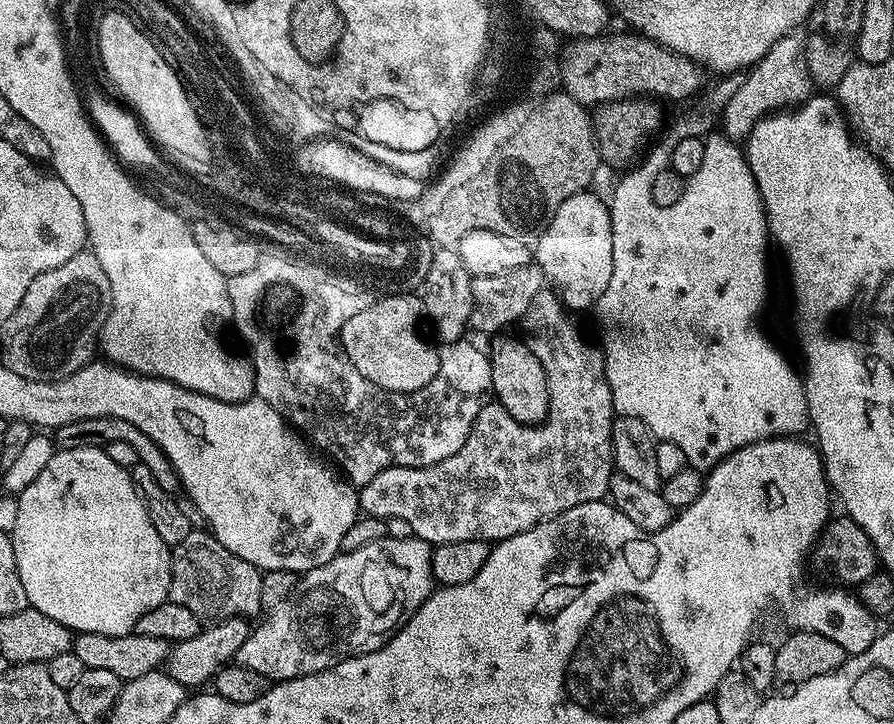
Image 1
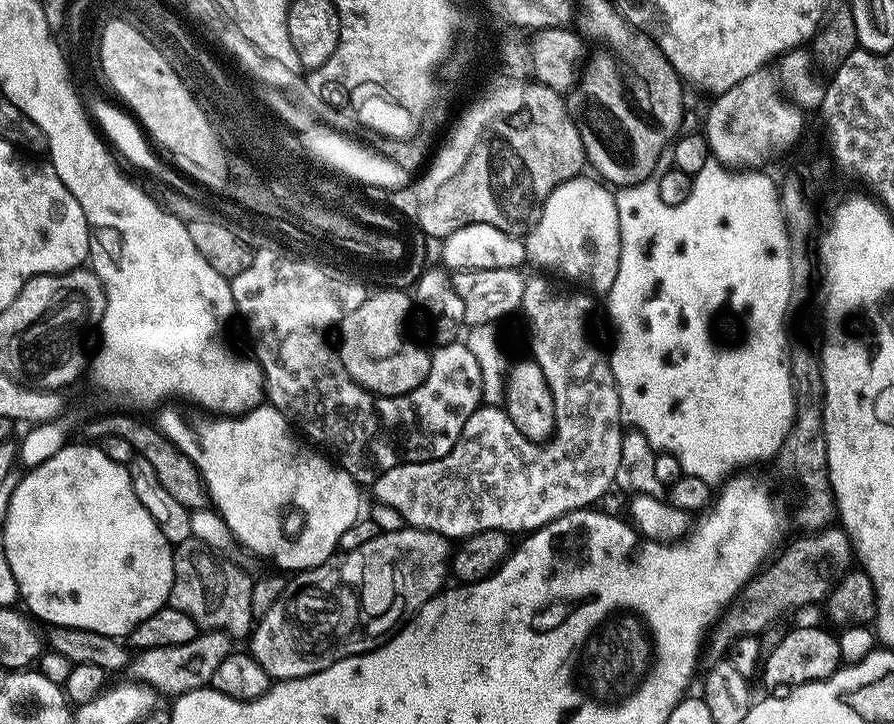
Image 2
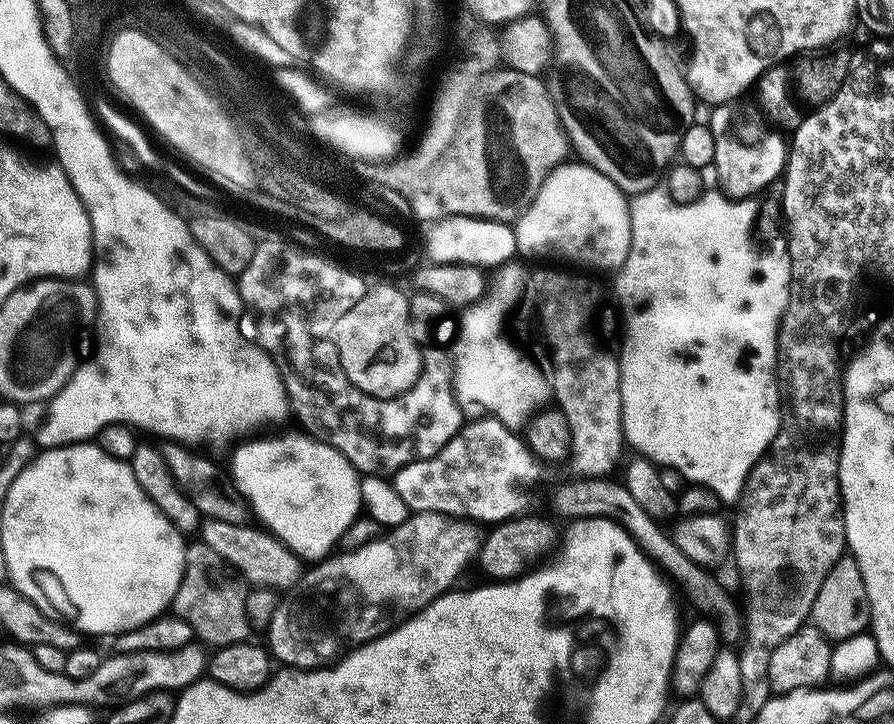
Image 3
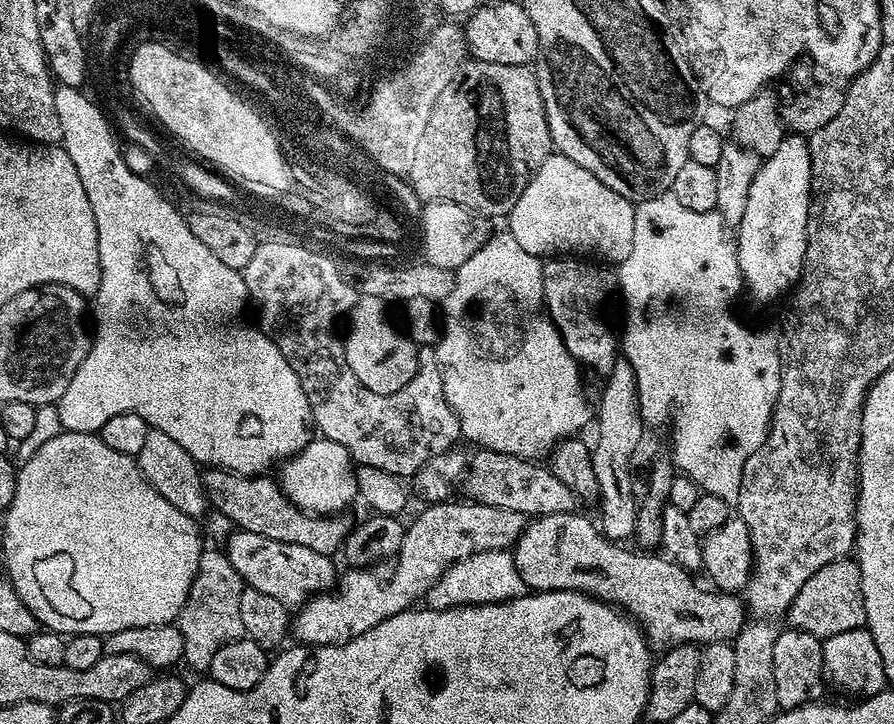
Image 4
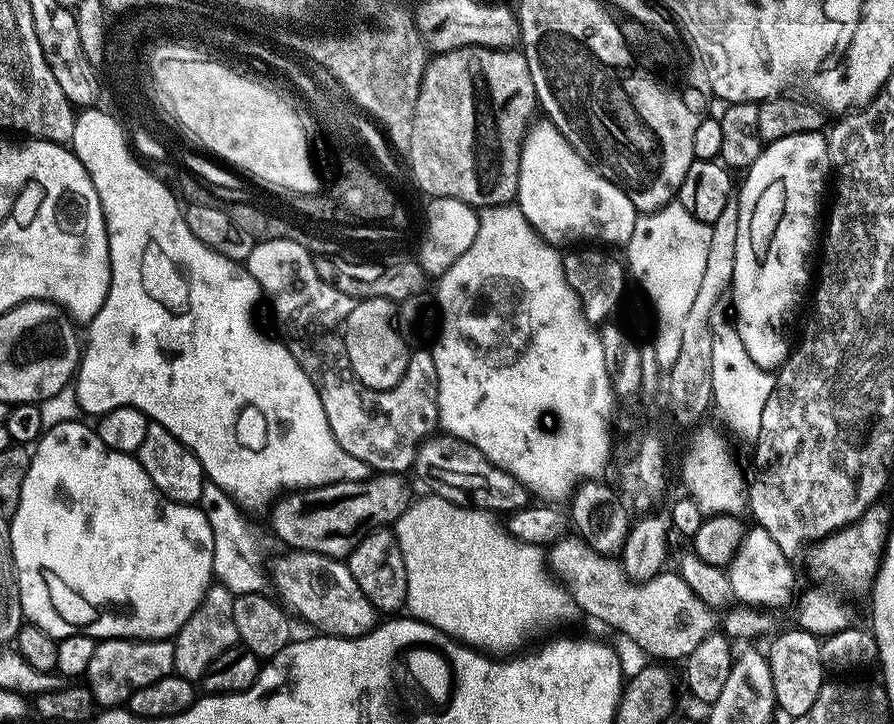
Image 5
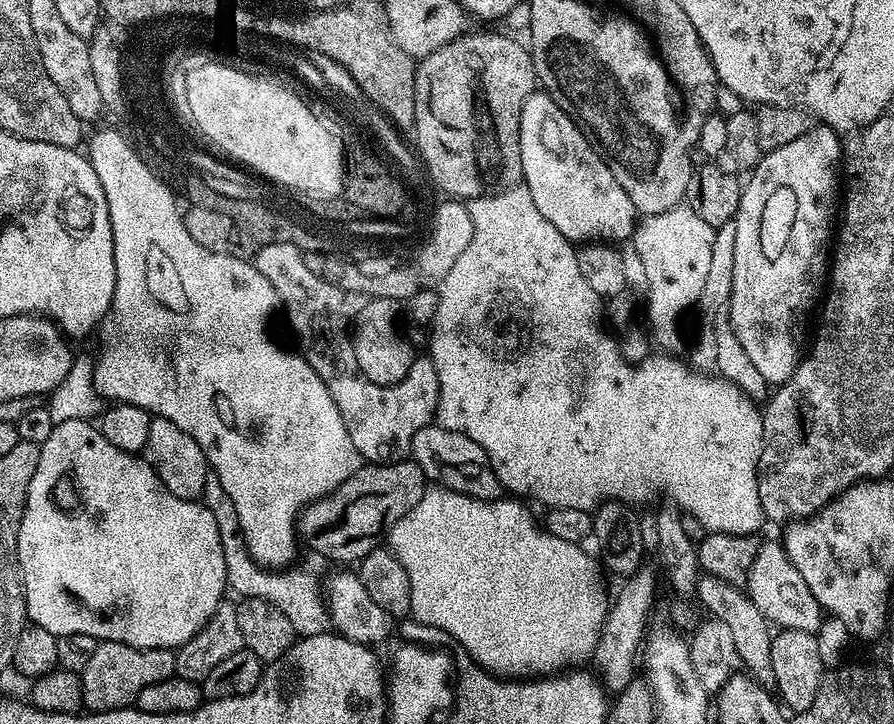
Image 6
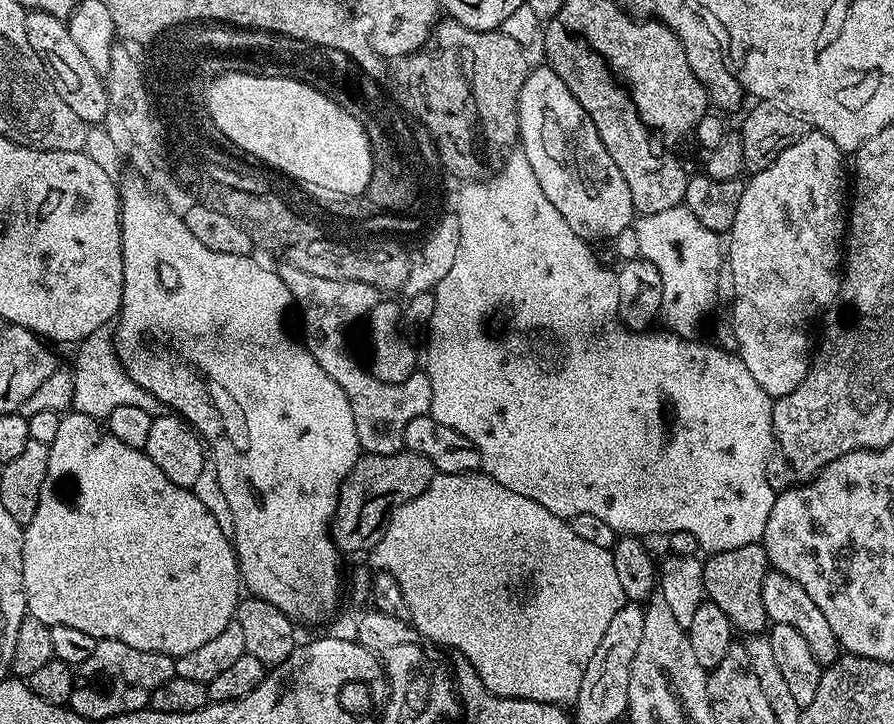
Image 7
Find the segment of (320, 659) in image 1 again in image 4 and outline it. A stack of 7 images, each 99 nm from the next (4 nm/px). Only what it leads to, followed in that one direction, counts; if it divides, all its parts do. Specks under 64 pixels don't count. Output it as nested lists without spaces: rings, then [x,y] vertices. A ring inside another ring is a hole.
[[[432,502],[425,512],[420,512],[404,530],[402,546],[391,565],[392,573],[385,580],[380,580],[379,571],[372,568],[349,567],[348,573],[339,577],[338,583],[331,590],[321,592],[300,605],[290,624],[290,632],[297,636],[304,646],[319,646],[321,644],[345,644],[347,640],[366,634],[378,622],[390,618],[399,612],[406,612],[417,603],[419,598],[427,597],[428,591],[434,587],[436,580],[444,573],[449,564],[457,564],[475,552],[502,552],[511,549],[524,532],[526,518],[518,514],[518,510],[502,510],[502,506],[486,506],[475,502],[468,504],[452,504],[453,502]]]

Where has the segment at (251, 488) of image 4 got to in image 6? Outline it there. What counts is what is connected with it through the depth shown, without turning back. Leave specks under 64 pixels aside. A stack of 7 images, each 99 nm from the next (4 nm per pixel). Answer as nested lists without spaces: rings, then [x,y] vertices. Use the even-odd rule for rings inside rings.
[[[405,458],[396,460],[392,464],[365,463],[353,476],[345,476],[342,486],[338,486],[328,496],[315,500],[309,504],[298,517],[298,536],[313,548],[317,557],[325,561],[337,560],[337,565],[352,566],[359,561],[362,555],[360,540],[368,540],[371,536],[383,537],[398,522],[398,518],[405,516],[424,496],[426,481],[422,470],[416,465],[415,460]]]

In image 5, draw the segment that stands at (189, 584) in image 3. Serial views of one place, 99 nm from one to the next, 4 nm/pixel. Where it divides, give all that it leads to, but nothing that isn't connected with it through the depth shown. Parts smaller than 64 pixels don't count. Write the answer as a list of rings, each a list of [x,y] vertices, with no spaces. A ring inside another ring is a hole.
[[[213,582],[208,587],[194,614],[190,614],[190,618],[174,637],[175,675],[193,682],[203,681],[210,662],[214,662],[218,654],[237,647],[240,635],[238,626],[234,626],[235,601],[236,597],[224,584]]]

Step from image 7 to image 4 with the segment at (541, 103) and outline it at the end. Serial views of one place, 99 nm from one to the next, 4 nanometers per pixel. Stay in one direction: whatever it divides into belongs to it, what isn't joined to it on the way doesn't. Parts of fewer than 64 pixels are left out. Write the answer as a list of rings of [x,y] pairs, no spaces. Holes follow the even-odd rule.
[[[553,154],[546,157],[537,172],[532,173],[526,190],[522,190],[522,198],[518,198],[514,210],[506,217],[506,228],[514,238],[518,238],[518,246],[522,246],[522,250],[541,258],[552,258],[557,253],[576,254],[579,248],[585,248],[589,257],[604,262],[619,262],[630,258],[630,250],[634,246],[635,213],[633,201],[622,198],[622,194],[598,182],[590,170],[582,170],[578,162],[570,162],[570,158]]]

